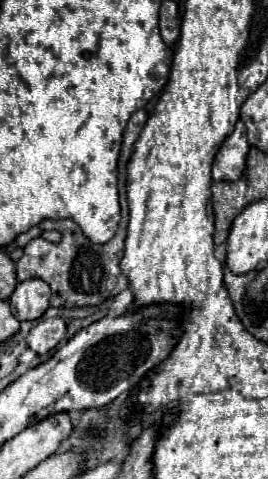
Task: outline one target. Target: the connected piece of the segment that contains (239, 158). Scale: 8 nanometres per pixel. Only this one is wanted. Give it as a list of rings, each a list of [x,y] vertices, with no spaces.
[[[237,121],[235,131],[221,143],[215,161],[213,161],[213,181],[237,181],[245,169],[245,157],[249,153],[249,143],[247,143],[247,133],[243,121]]]

